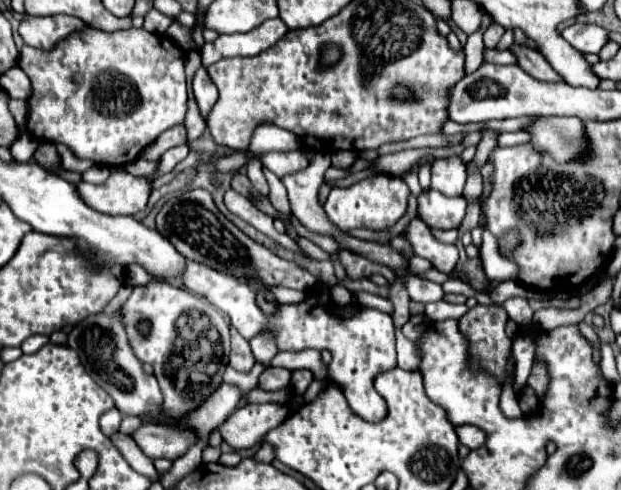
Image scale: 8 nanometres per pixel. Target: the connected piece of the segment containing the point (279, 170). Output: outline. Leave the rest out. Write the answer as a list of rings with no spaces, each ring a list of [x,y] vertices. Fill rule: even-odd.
[[[300,150],[294,152],[266,152],[262,154],[262,164],[276,172],[276,176],[282,180],[286,174],[296,174],[298,170],[304,170],[308,166],[306,156]]]

